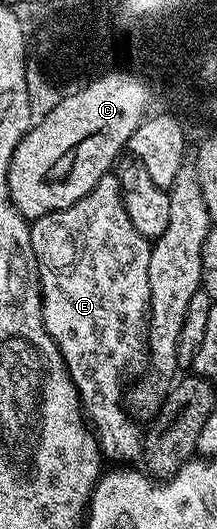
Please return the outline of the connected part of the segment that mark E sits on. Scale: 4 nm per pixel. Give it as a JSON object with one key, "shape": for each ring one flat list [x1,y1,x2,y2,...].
{"shape":[[107,174,87,196,72,206,33,221,30,241,36,258,38,287,42,290,42,321,66,363,78,398,82,401,85,419,98,439,98,449,107,461,118,460,114,462,129,465,142,455,144,432,141,427,138,429,139,421,124,403,122,375,141,352,143,355,148,340,148,258,151,241,142,236,136,226,132,226,132,218,128,218,126,207,122,205,122,188,114,174]]}

